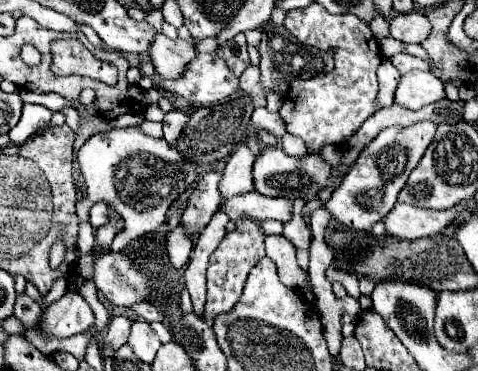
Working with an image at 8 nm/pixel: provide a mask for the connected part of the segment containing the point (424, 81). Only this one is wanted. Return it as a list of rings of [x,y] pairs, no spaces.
[[[411,70],[403,74],[395,92],[395,104],[407,110],[419,110],[441,98],[445,98],[443,82],[431,72],[423,70]]]

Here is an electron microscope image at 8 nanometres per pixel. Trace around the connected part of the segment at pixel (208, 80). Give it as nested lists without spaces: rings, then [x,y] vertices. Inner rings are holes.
[[[197,54],[187,68],[183,70],[183,74],[175,80],[169,78],[157,78],[159,82],[155,84],[159,90],[163,90],[167,96],[171,98],[183,98],[193,106],[211,106],[221,102],[223,98],[231,96],[237,88],[239,88],[239,80],[233,76],[233,72],[227,68],[227,64],[223,64],[223,60],[219,60],[217,54]]]

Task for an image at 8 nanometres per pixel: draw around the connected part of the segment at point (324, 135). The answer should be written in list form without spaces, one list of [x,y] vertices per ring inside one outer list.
[[[313,2],[307,8],[289,10],[285,28],[305,46],[335,52],[335,68],[313,80],[293,80],[287,92],[285,106],[279,114],[287,132],[303,138],[309,152],[317,152],[323,144],[343,144],[359,126],[375,114],[377,96],[377,68],[381,64],[379,42],[369,24],[351,14],[329,14],[321,4]]]

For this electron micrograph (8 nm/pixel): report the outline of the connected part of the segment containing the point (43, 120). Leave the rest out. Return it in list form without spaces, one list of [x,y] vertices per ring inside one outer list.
[[[25,104],[23,106],[23,114],[21,120],[17,122],[15,128],[11,128],[9,138],[13,144],[23,144],[27,138],[35,136],[37,132],[41,132],[43,128],[47,128],[51,124],[51,116],[53,112],[47,110],[45,106],[37,106],[37,104]]]

